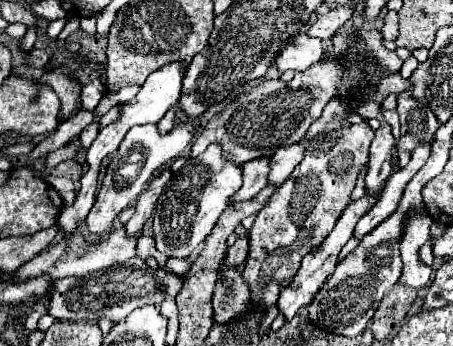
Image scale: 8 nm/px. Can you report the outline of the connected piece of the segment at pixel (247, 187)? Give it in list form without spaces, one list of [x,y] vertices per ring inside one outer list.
[[[258,158],[258,160],[250,160],[250,162],[242,164],[242,186],[238,192],[232,194],[230,204],[254,198],[254,194],[258,194],[266,186],[268,172],[270,172],[268,158]]]

